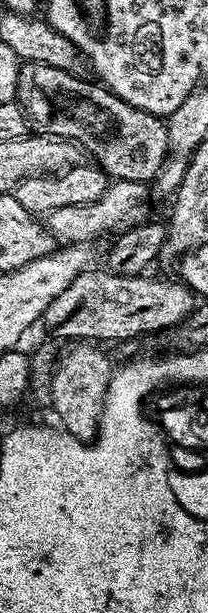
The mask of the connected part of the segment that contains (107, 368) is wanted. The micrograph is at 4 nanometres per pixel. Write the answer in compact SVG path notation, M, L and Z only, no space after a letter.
M83 341L72 355L63 359L60 367L54 368L49 384L49 403L55 406L55 415L60 419L62 430L84 441L96 438L99 421L103 418L103 405L107 401L107 387L111 383L113 367L102 351L102 346Z

